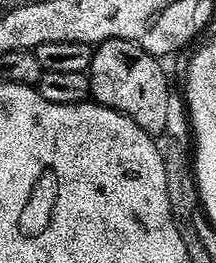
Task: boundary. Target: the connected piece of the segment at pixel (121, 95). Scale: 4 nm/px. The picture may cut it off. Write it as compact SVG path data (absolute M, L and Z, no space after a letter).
M125 39L98 42L91 55L89 70L91 97L100 105L124 113L146 133L157 135L165 131L165 119L169 116L173 98L159 61L156 54L147 53L140 45Z

